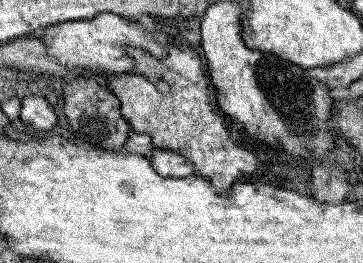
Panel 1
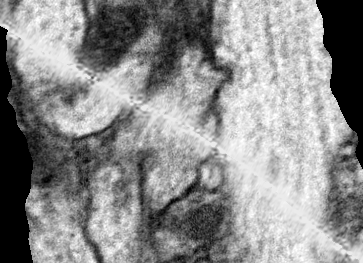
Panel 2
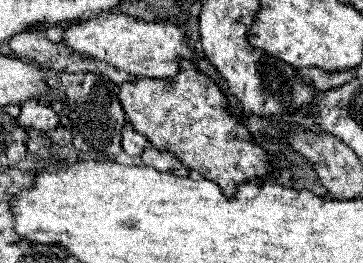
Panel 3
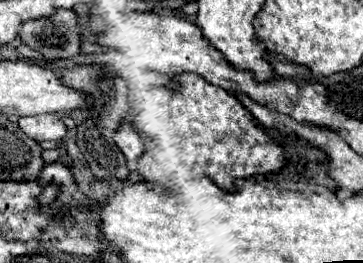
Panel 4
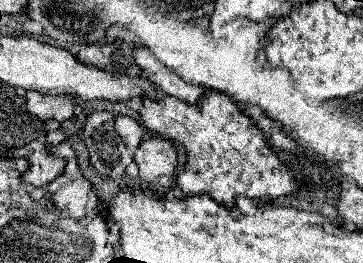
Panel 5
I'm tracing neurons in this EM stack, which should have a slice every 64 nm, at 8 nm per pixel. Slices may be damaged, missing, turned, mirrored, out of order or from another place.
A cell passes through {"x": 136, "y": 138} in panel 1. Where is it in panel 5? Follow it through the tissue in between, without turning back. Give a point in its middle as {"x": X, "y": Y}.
{"x": 129, "y": 130}

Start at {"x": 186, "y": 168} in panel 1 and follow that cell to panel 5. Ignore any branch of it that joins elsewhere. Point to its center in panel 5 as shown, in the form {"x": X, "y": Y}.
{"x": 156, "y": 158}

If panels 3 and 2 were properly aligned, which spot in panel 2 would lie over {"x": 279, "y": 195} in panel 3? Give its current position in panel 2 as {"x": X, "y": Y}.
{"x": 218, "y": 20}

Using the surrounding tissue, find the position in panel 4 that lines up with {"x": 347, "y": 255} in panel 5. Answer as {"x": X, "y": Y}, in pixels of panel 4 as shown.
{"x": 353, "y": 220}

